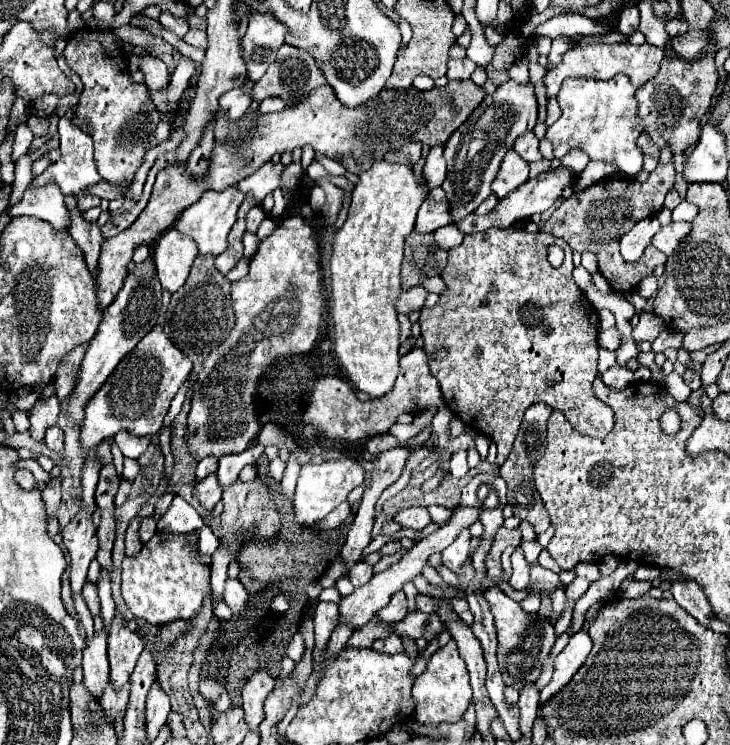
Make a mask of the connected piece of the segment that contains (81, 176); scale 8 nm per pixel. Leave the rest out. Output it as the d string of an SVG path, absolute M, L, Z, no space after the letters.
M65 116L59 120L59 136L61 136L59 148L61 148L63 154L41 176L35 178L33 188L43 188L47 184L47 180L51 178L51 180L57 182L57 186L61 188L63 194L75 194L75 192L79 192L87 186L93 186L93 184L101 182L101 176L99 176L99 172L95 168L95 160L93 160L93 140L91 140L91 136L87 132L83 132L81 128L73 126L71 120L65 118Z

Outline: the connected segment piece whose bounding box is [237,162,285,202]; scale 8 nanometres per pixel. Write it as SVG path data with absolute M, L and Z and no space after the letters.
M265 162L257 172L247 176L237 184L237 188L249 196L253 196L257 202L263 202L267 194L281 188L281 174L285 166L281 162Z

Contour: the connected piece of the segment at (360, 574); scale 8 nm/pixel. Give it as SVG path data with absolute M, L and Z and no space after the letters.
M359 562L359 564L353 568L353 572L349 574L349 580L353 582L355 588L365 586L371 578L373 578L373 568L371 568L369 564L365 564L365 562Z

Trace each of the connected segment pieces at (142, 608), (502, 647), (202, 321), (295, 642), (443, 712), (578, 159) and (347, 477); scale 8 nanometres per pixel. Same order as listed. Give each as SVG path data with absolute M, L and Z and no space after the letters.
M197 532L191 534L161 534L143 544L141 552L123 560L121 594L135 618L149 624L167 624L169 620L193 618L205 596L211 592L209 566L197 560Z
M487 588L485 600L491 606L491 612L495 616L495 628L499 638L499 650L497 658L501 664L503 682L507 686L513 686L515 690L521 690L525 684L531 684L539 678L543 662L547 660L553 644L555 644L555 630L553 624L549 624L545 618L539 618L537 614L525 614L521 606L505 596L499 588Z
M199 254L191 266L191 274L185 286L181 286L181 290L173 294L167 306L169 320L165 322L165 334L183 352L209 352L225 340L225 336L231 332L235 324L235 314L231 308L233 300L229 292L231 282L215 268L213 260L215 258L211 254Z
M295 632L295 634L293 634L293 640L291 640L289 648L287 648L287 654L289 654L295 662L299 662L299 660L303 658L303 652L305 652L303 636L301 636L301 632Z
M449 640L445 646L441 646L431 656L427 670L413 684L413 700L415 700L413 718L419 724L431 726L431 728L435 728L443 722L447 722L447 724L459 722L471 704L471 694L473 692L469 686L469 674L467 674L465 662L461 660L461 656L457 652L457 644L453 640Z
M573 148L573 150L569 150L569 152L561 158L561 164L563 164L565 168L569 168L569 170L573 170L573 172L579 174L579 172L589 164L589 156L585 156L585 152Z
M339 458L339 460L329 460L329 462L307 462L301 466L299 472L299 482L297 482L297 490L295 490L295 520L301 526L313 526L315 522L323 520L331 510L335 510L345 498L347 494L357 488L363 482L363 468L359 462L351 460L351 458Z

